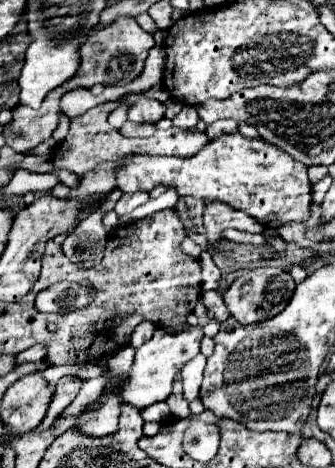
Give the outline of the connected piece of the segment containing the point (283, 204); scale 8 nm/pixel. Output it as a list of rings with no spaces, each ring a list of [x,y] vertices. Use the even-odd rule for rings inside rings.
[[[219,136],[191,158],[131,154],[121,158],[115,168],[115,180],[117,188],[125,194],[137,190],[149,192],[157,184],[167,184],[177,188],[179,196],[193,196],[203,202],[223,202],[235,210],[243,210],[267,228],[305,222],[311,212],[311,182],[307,178],[307,166],[293,160],[281,148],[267,144],[260,136]]]

